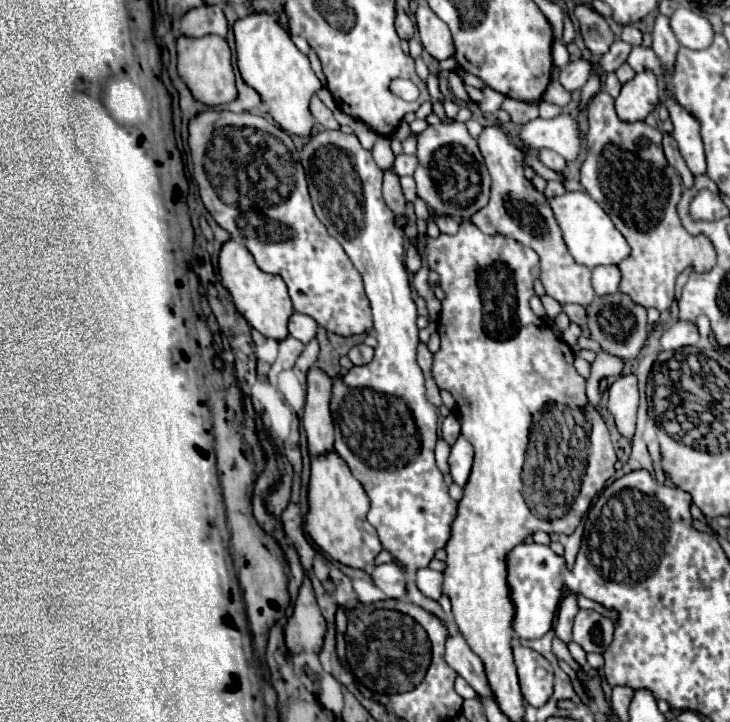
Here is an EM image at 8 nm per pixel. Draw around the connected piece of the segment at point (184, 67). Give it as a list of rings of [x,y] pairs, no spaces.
[[[215,34],[201,36],[201,38],[181,36],[177,40],[177,56],[179,56],[179,62],[177,62],[179,76],[187,84],[195,100],[203,102],[209,108],[235,100],[237,88],[235,88],[235,72],[231,64],[231,50],[221,36],[215,36]]]

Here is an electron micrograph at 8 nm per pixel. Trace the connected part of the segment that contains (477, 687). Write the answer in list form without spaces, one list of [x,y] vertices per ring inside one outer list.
[[[447,626],[447,628],[449,628],[449,636],[447,636],[445,662],[461,678],[465,678],[479,696],[493,698],[493,692],[491,692],[487,678],[485,678],[485,672],[483,672],[483,662],[479,660],[479,656],[475,656],[475,652],[471,652],[469,644],[463,640],[463,634],[459,630],[455,630],[453,626]]]

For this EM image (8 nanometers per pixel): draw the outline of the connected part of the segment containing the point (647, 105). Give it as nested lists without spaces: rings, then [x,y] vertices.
[[[643,70],[635,74],[633,80],[623,84],[621,94],[615,100],[615,108],[621,120],[637,122],[645,120],[645,116],[659,102],[659,84],[657,76],[651,70]]]

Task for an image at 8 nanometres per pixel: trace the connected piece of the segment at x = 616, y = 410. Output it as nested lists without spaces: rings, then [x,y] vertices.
[[[635,374],[619,376],[609,386],[609,400],[607,408],[615,418],[617,430],[625,438],[633,438],[635,434],[635,420],[637,420],[637,406],[639,406],[639,392],[637,392],[637,378]]]

